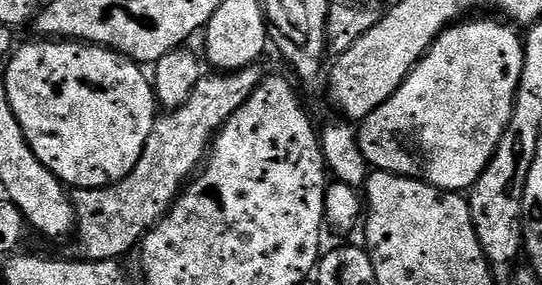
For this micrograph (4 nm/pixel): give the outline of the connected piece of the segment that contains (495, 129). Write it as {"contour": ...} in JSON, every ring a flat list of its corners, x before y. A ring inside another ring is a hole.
{"contour":[[465,19,445,29,399,91,360,122,361,150,374,170,416,177,436,189,461,193,472,189,487,163,491,163,499,139,503,139,503,131,507,131,507,123,511,123,515,95,523,75,525,47,522,34,512,24,501,19,473,20,477,19]]}

